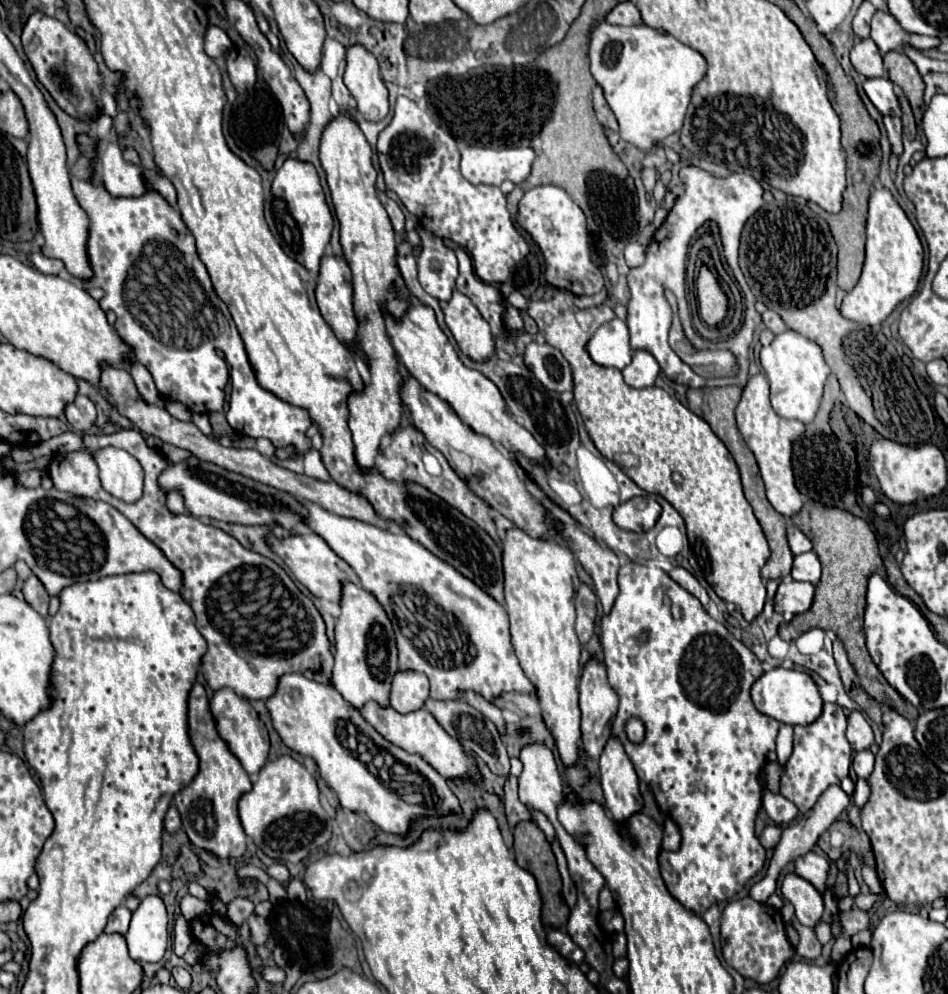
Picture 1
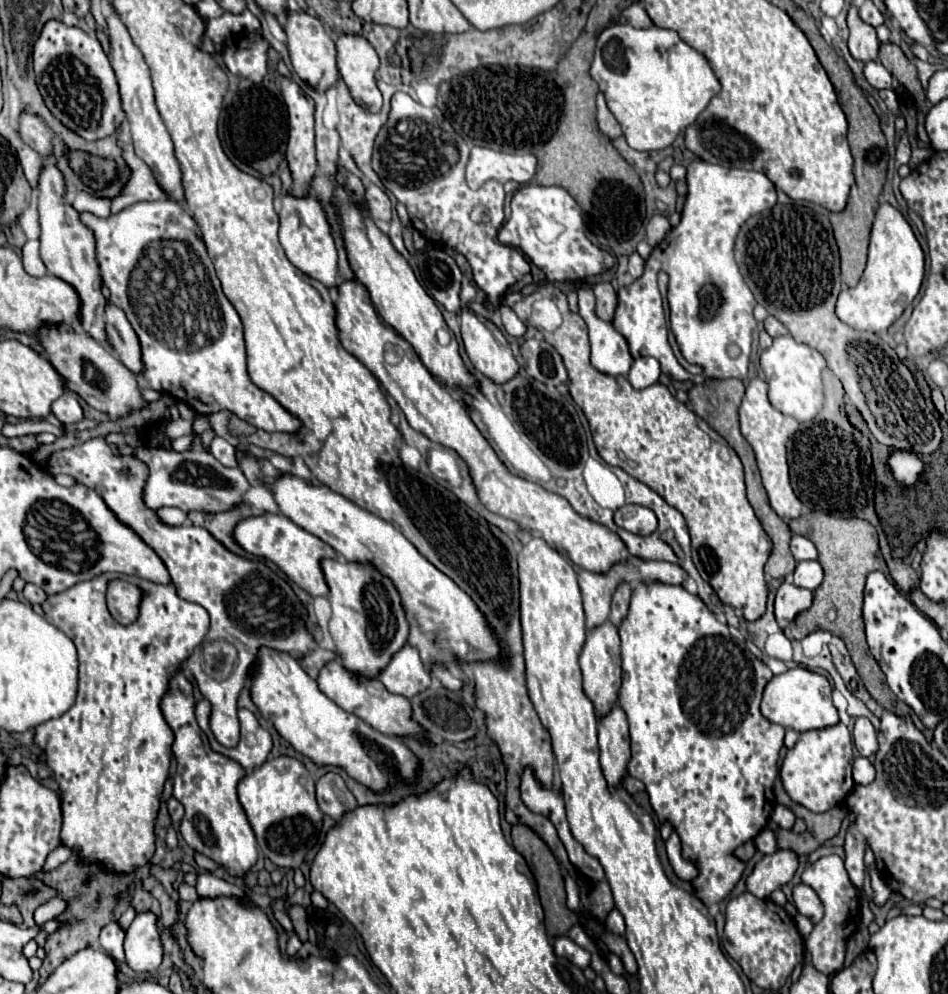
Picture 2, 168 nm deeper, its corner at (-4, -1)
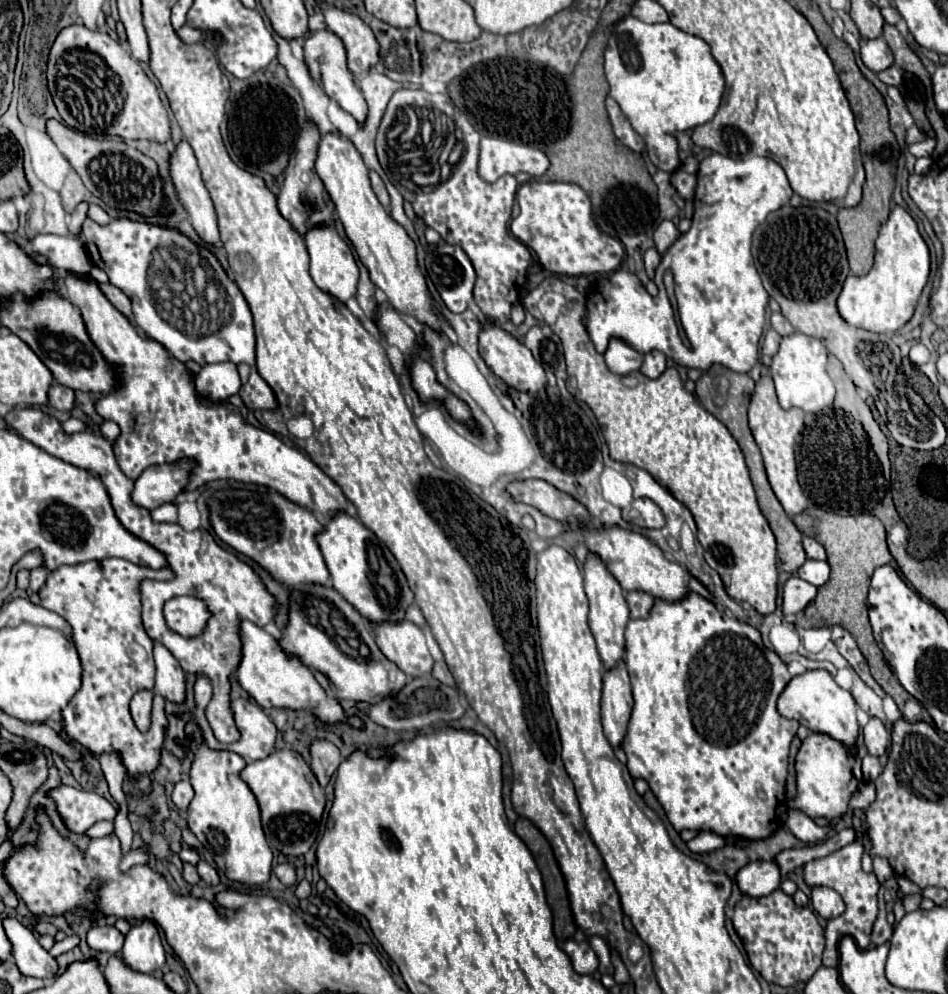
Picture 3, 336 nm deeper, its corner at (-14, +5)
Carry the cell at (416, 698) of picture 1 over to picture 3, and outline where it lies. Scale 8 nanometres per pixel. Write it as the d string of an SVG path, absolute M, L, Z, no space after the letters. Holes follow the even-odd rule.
M404 620L398 624L370 624L370 628L382 654L390 662L394 662L404 674L408 674L410 678L430 676L434 660L426 646L424 632L416 624Z

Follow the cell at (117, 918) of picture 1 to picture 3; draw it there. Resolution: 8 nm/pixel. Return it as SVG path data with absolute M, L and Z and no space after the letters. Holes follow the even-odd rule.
M94 926L88 932L88 946L98 952L118 954L124 946L124 936L114 926Z

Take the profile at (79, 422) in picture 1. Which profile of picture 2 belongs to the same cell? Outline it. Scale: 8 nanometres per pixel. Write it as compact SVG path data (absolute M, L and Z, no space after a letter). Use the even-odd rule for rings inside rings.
M66 390L58 400L52 404L52 414L62 422L62 424L74 424L82 420L82 408L78 404L78 396Z

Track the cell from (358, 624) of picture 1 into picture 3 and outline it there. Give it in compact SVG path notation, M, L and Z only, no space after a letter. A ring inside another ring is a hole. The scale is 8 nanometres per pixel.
M344 512L330 520L326 530L316 536L316 540L324 554L332 588L348 604L352 604L366 622L382 624L406 618L406 610L414 604L414 592L410 590L398 560L392 556L386 544L374 536L372 530L368 530L358 518Z

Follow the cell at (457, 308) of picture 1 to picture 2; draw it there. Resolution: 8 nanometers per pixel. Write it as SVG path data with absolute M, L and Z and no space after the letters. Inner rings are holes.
M462 308L460 310L460 332L462 332L466 354L472 360L474 368L478 372L482 372L486 378L490 378L494 384L504 384L518 374L520 366L518 366L518 362L510 350L510 344L496 326L492 326L490 322L480 322L472 310Z

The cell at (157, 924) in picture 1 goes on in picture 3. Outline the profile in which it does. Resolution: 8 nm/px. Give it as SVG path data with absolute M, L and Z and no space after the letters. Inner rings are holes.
M144 920L130 928L122 948L122 960L138 972L154 972L166 964L166 952L154 922Z

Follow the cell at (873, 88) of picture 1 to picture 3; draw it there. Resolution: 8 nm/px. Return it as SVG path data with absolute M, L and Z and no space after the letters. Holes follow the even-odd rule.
M882 38L864 40L860 56L862 56L862 62L872 72L884 72L884 70L888 70L894 64L894 56L892 56L888 44Z

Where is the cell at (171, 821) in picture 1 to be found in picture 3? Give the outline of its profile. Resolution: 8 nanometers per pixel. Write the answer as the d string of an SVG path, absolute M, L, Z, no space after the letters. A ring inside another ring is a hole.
M178 782L176 786L174 786L174 792L172 792L172 802L176 804L176 808L178 810L186 810L188 808L188 804L192 802L192 798L194 798L194 790L192 790L192 786L190 786L190 782Z

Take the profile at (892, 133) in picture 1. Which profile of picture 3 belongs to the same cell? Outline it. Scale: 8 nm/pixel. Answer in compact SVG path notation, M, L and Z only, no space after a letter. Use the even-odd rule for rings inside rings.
M892 66L892 68L888 68L888 70L884 70L884 72L880 72L878 74L878 78L886 84L886 86L900 86L900 82L902 82L902 68L898 68L898 66Z

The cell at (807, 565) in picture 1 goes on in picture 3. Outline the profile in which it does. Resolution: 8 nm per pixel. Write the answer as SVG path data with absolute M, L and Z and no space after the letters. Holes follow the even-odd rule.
M806 560L804 566L798 570L798 576L814 586L822 586L830 578L830 566L822 560Z

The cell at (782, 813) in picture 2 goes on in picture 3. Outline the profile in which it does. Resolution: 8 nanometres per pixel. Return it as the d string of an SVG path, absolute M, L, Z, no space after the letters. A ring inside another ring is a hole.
M796 808L788 810L786 826L802 842L820 842L820 840L826 838L826 828L816 826L814 820L808 814L804 814L802 810L796 810Z

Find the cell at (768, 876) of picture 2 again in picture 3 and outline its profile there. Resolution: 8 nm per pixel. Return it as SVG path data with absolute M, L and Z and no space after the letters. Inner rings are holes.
M774 860L750 862L736 874L736 882L748 896L768 896L780 886L780 866Z

